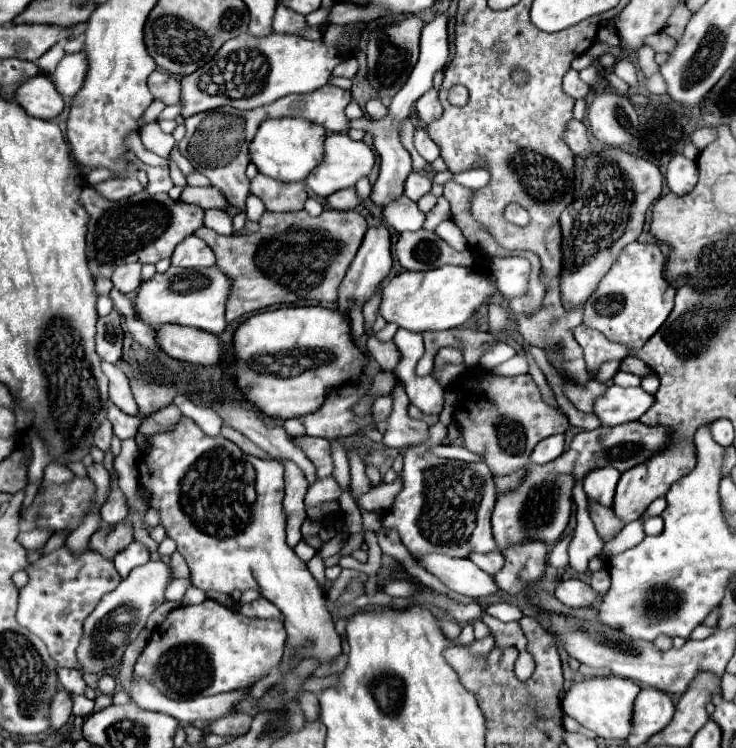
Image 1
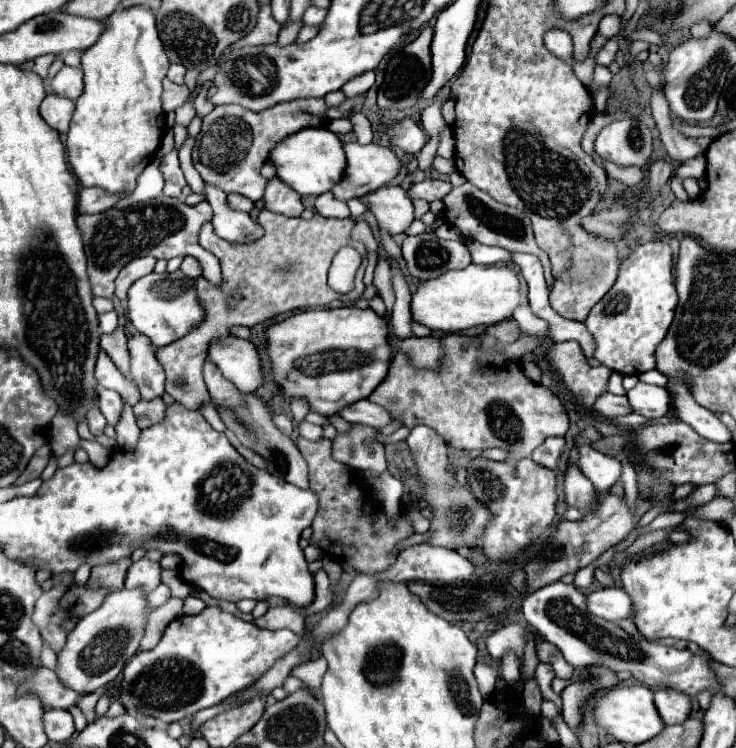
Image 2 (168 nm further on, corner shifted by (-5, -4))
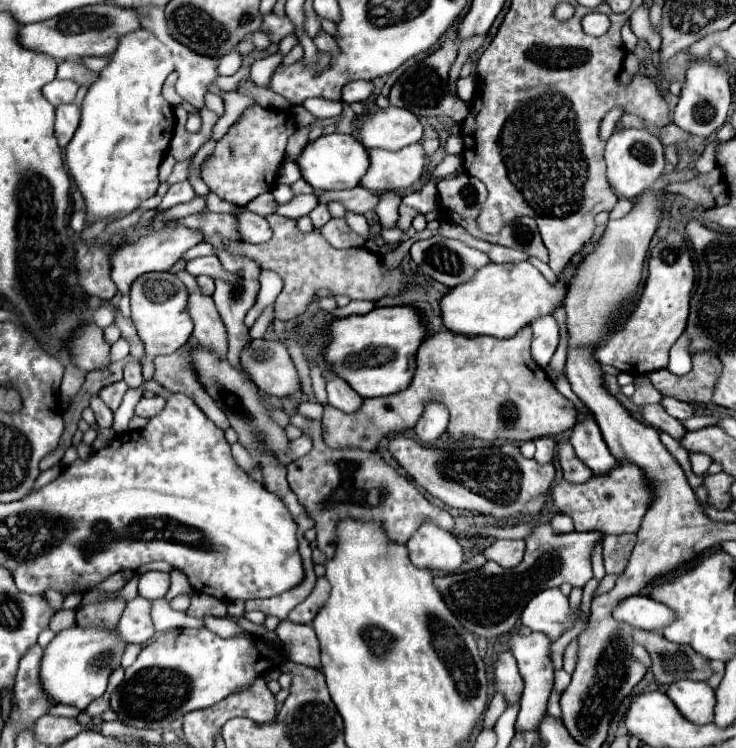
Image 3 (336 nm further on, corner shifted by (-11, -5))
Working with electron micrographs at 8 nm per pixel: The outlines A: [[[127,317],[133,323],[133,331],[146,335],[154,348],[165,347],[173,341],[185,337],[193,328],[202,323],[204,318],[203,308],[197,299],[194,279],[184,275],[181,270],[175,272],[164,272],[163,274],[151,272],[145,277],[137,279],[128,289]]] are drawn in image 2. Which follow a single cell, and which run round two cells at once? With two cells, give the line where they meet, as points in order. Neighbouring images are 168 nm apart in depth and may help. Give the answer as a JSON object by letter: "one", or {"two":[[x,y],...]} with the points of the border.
{"A":"one"}

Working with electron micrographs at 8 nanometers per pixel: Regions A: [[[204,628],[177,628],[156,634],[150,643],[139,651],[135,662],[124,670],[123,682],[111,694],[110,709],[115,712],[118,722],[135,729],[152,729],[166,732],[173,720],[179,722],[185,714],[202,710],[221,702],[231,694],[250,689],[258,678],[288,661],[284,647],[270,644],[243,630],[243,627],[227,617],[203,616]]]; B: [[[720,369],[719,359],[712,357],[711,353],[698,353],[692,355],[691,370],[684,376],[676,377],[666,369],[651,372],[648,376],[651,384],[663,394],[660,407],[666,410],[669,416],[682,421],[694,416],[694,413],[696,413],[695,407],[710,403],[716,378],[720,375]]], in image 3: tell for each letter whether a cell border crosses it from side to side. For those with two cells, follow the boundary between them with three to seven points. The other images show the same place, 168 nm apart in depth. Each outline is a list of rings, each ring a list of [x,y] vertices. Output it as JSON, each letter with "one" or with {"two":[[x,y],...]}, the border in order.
{"A":{"two":[[204,627],[206,626],[223,637],[244,631]]},"B":{"two":[[663,395],[677,397],[695,406]]}}

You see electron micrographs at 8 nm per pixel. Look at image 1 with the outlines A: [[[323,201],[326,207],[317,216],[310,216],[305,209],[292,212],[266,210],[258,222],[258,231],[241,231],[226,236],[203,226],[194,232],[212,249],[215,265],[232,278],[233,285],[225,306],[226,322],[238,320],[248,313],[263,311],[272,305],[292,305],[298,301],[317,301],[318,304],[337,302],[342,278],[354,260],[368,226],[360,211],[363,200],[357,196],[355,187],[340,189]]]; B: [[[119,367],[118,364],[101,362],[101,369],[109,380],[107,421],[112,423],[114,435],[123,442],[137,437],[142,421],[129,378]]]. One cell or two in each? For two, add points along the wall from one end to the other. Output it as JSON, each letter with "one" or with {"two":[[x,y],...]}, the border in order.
{"A":{"two":[[326,207],[338,210],[359,209]]},"B":{"two":[[110,403],[113,403],[123,412],[138,416]]}}

